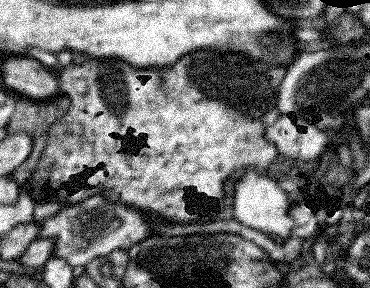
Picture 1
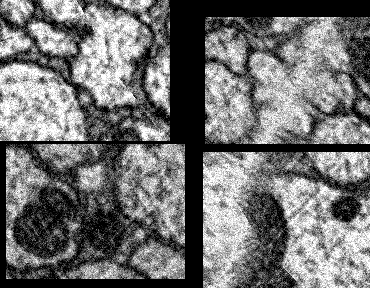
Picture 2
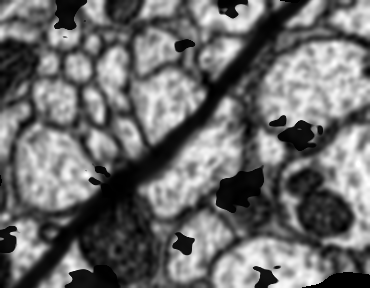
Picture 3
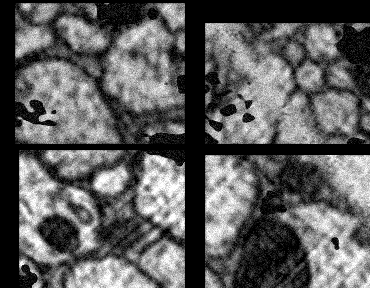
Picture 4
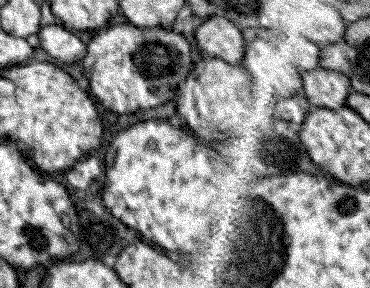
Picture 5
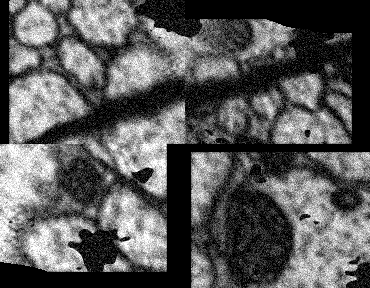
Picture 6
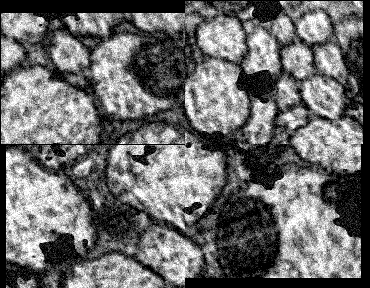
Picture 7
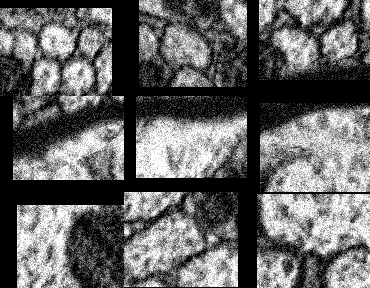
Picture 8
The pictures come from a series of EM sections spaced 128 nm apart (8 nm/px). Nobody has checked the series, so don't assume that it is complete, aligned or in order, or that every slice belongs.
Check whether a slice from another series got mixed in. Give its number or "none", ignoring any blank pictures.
1

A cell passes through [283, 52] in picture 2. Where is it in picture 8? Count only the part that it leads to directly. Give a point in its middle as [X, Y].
[89, 43]

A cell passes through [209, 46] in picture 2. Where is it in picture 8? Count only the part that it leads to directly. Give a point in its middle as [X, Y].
[191, 49]

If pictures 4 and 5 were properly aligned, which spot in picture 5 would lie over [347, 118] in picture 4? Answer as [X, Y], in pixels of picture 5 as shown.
[334, 95]

